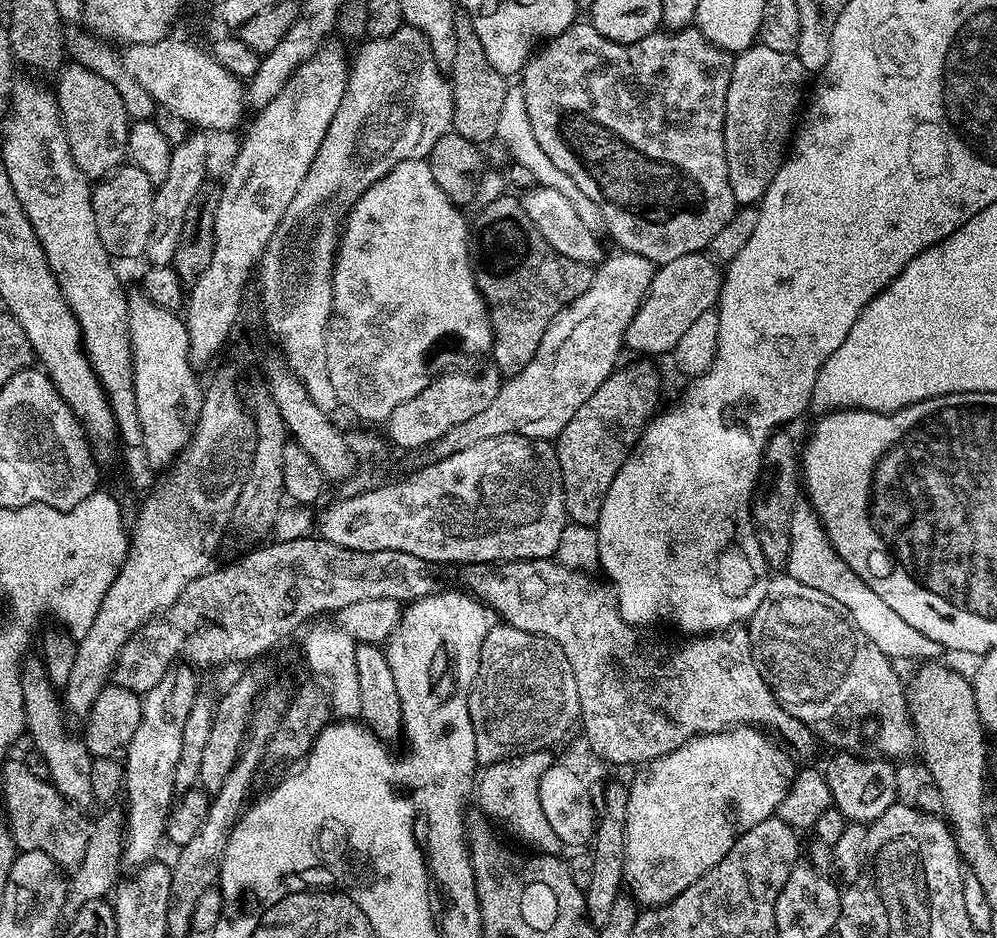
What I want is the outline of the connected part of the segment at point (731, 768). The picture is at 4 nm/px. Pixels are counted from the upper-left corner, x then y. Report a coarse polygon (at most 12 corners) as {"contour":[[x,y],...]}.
{"contour":[[733,726],[627,785],[624,879],[669,904],[777,815],[798,771]]}

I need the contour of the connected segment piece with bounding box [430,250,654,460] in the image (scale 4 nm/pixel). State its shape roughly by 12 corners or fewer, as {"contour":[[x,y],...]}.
{"contour":[[617,251],[494,402],[430,445],[555,441],[617,367],[652,261]]}

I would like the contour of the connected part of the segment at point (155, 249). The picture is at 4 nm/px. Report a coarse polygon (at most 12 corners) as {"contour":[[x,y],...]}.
{"contour":[[185,135],[155,189],[149,265],[169,266],[208,172],[208,136]]}

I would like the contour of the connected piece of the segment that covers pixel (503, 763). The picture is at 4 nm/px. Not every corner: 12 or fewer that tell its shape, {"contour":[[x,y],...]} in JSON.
{"contour":[[551,751],[505,756],[479,773],[474,800],[529,849],[562,848],[542,814]]}

